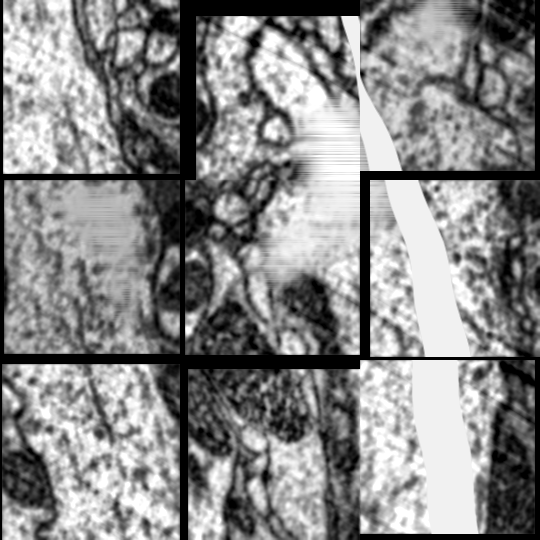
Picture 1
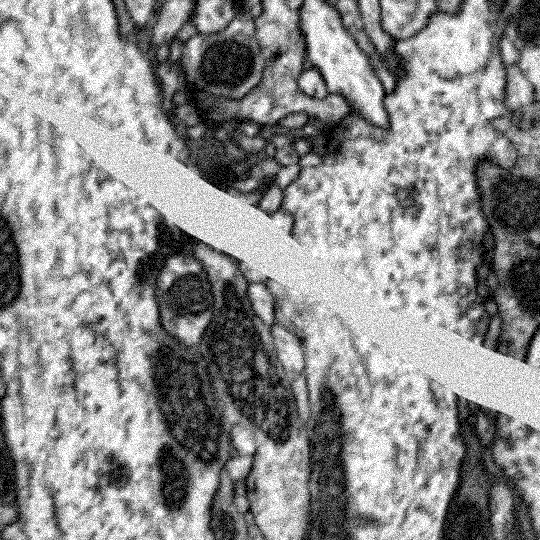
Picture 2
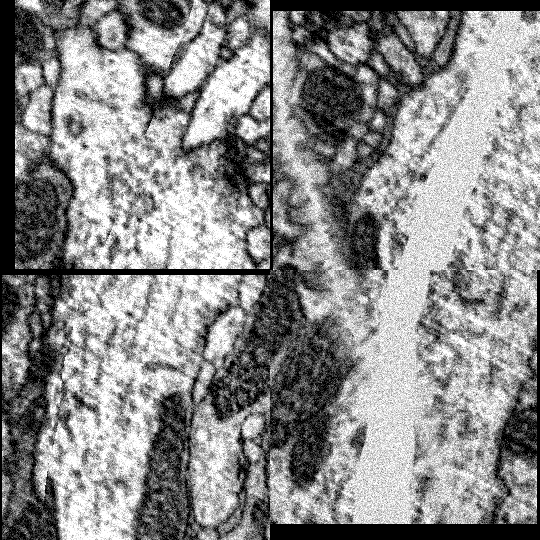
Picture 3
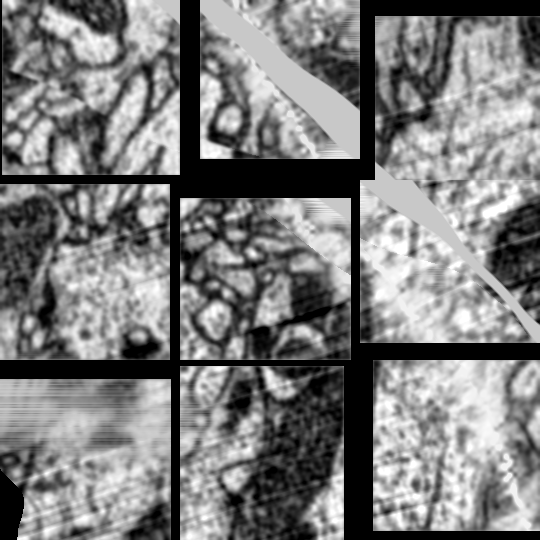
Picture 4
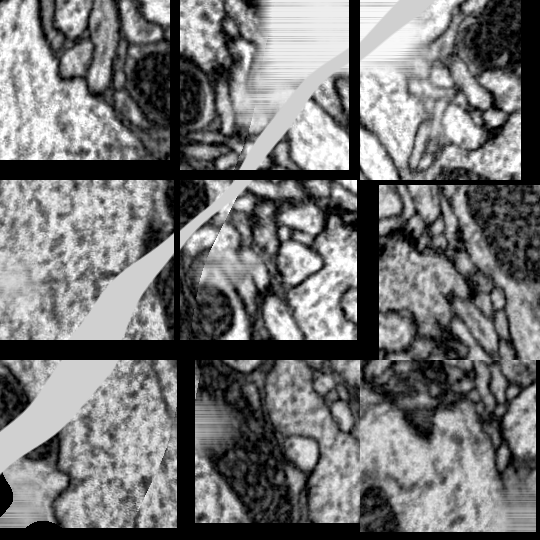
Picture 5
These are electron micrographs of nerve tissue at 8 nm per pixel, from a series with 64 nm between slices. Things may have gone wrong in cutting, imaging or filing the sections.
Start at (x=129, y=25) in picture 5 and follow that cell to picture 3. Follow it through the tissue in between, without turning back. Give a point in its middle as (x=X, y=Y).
(x=351, y=45)

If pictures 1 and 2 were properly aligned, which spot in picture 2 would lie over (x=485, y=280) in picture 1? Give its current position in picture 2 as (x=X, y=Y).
(x=460, y=276)

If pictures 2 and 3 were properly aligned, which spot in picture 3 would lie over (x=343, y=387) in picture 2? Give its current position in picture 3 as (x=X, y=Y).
(x=161, y=365)

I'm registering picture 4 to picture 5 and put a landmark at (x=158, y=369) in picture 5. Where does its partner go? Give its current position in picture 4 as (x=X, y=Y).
(x=393, y=413)

